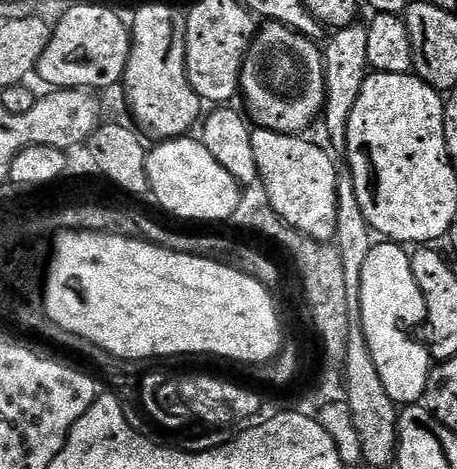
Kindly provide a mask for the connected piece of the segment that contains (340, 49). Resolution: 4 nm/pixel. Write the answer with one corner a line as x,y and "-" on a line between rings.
355,23
347,28
335,30
327,40
323,50
325,65
326,103
323,107
322,121
326,123
329,146
338,153
347,147
347,125
352,108
360,95
360,89
370,73
367,65
368,35
363,24

